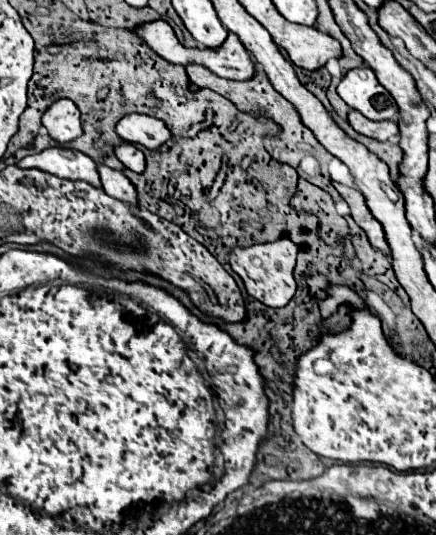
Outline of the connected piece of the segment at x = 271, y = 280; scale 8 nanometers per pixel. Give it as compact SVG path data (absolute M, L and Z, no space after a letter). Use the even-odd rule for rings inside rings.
M282 238L268 244L234 248L230 254L230 264L232 264L232 270L240 274L240 278L244 280L246 290L252 298L260 300L266 306L280 308L280 306L286 306L296 292L296 280L292 274L296 266L296 254L298 254L298 246L288 238Z

